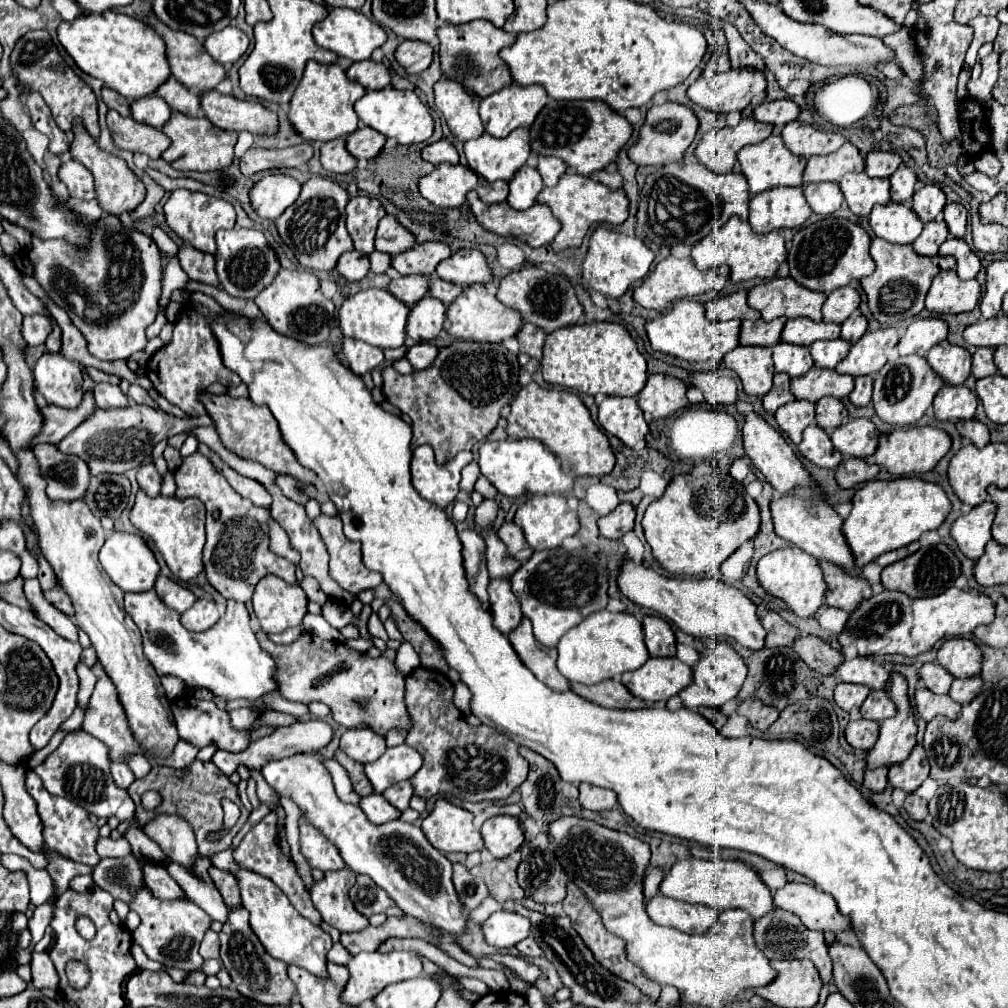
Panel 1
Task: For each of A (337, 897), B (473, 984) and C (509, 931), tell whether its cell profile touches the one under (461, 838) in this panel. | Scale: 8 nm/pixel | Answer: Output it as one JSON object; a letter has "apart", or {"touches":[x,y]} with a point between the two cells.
{"A":"apart","B":"apart","C":"apart"}

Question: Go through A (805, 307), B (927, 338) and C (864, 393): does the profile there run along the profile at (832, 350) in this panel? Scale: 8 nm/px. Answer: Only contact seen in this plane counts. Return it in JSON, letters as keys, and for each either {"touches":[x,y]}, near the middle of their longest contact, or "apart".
{"A":"apart","B":"apart","C":"apart"}

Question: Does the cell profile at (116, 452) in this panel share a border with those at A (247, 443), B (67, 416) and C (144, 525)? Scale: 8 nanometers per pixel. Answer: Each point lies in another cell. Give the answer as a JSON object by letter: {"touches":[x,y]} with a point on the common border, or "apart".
{"A":{"touches":[209,416]},"B":{"touches":[77,425]},"C":"apart"}

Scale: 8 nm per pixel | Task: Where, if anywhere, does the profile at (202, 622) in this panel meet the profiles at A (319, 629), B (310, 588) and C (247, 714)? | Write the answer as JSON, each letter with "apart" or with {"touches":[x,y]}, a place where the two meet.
{"A":"apart","B":"apart","C":"apart"}

